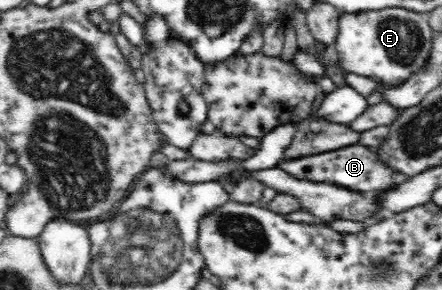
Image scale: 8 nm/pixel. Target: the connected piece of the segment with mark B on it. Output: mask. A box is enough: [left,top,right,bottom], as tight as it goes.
[277,143,396,194]

